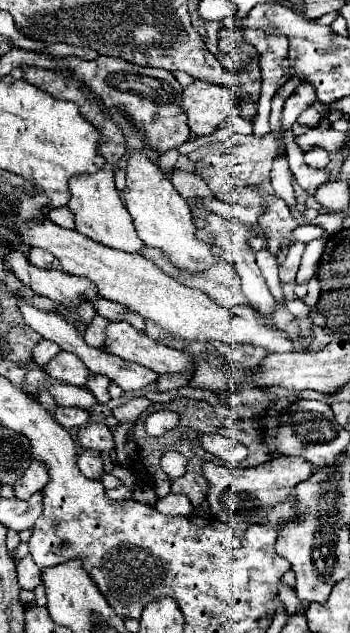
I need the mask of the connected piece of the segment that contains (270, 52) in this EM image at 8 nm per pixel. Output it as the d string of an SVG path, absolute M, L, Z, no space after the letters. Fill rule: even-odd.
M237 25L241 37L251 43L259 53L261 69L261 93L259 107L253 123L255 135L269 133L269 111L271 111L271 97L274 97L280 86L290 78L288 61L289 41L285 36L269 36L264 31L245 29Z

